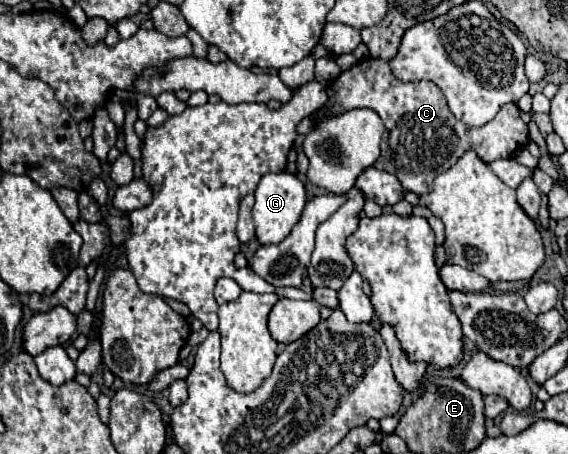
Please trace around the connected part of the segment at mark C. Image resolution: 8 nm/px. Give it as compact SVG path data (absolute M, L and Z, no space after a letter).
M365 59L355 63L349 71L343 71L327 89L327 111L329 115L345 113L351 109L369 107L385 123L381 157L375 167L393 173L405 191L423 195L431 189L431 183L437 173L447 171L457 159L467 151L475 149L479 159L491 163L495 159L513 157L521 147L529 143L527 125L519 117L519 107L507 103L501 107L497 117L483 127L467 127L459 119L455 121L453 113L447 107L447 101L441 89L431 81L403 83L391 73L391 67L383 59Z

